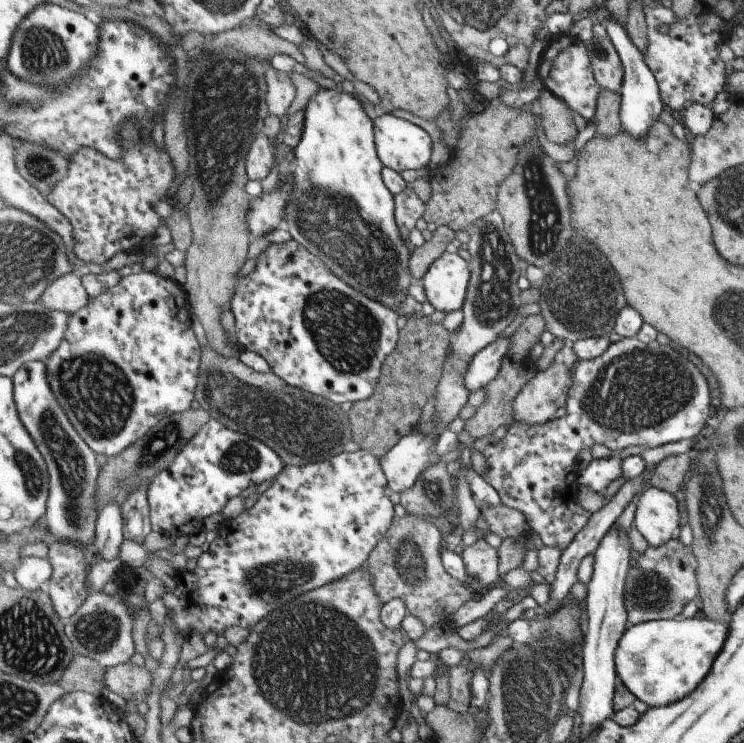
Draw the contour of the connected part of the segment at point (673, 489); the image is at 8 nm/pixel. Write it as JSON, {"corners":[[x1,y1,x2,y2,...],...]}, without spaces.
{"corners":[[685,453,665,457,655,466,653,476,649,478,649,486,668,491,669,494,677,494,691,465,692,458,687,458]]}

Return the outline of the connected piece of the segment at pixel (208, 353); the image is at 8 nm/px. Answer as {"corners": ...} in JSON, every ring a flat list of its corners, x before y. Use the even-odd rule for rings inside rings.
{"corners":[[205,341,199,384,196,386,196,400,212,419,225,423,231,430,239,431,266,442,280,454,286,465,303,466,309,463,327,461,345,450,351,442,351,424,347,412,331,400,289,386,273,371,256,372,239,360,238,355,223,355]]}

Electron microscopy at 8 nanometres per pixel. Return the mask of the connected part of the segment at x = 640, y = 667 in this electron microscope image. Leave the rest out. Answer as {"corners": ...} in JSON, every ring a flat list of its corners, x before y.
{"corners":[[700,614,679,621,663,619,630,625,615,653,618,678,634,698,649,708,669,706,703,680,723,646,727,628,728,624,711,622]]}

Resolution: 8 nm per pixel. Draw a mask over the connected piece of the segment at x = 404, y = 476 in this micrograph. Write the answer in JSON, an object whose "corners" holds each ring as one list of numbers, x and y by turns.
{"corners":[[418,430,405,435,401,442,381,457,383,470,393,491,402,493,411,489,432,466,446,462,446,456,437,458,437,440,435,436]]}

